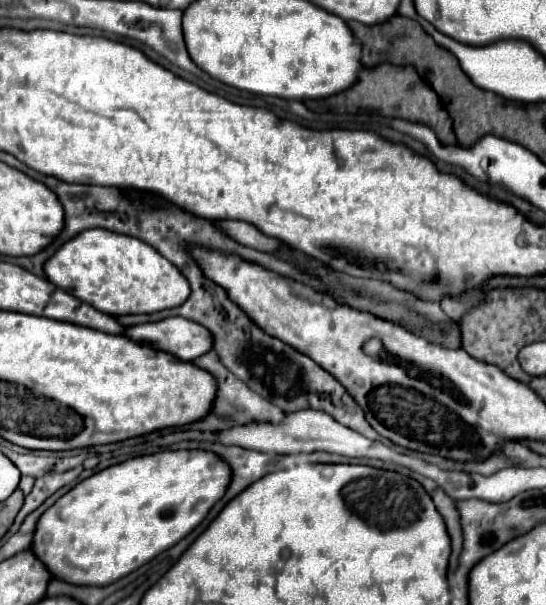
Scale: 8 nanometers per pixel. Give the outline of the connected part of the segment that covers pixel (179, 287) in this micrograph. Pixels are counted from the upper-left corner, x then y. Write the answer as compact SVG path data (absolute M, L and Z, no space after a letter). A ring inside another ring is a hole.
M104 228L84 230L80 236L74 236L60 246L44 268L50 282L112 316L170 310L184 304L190 296L190 286L182 272L152 246L134 236L116 234Z

